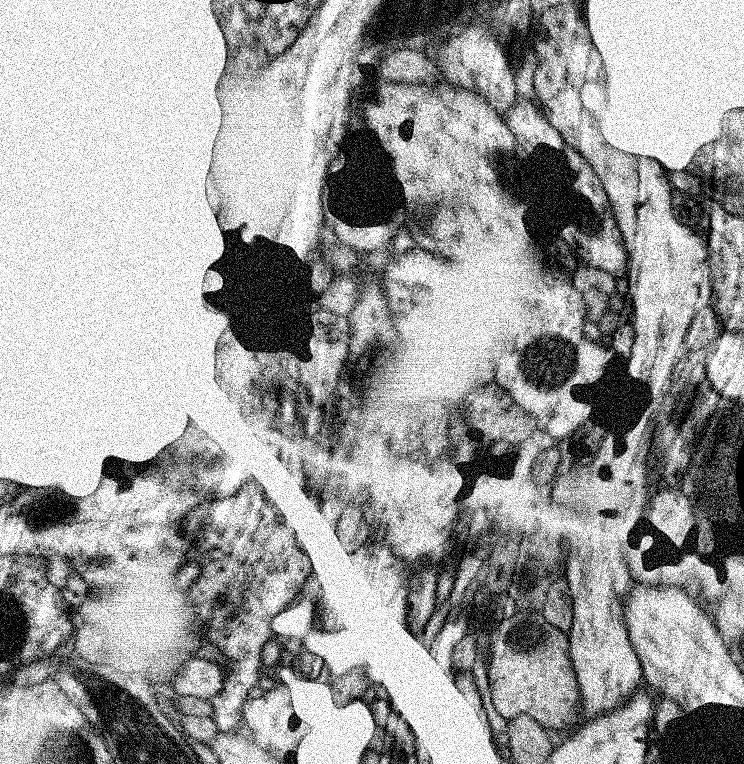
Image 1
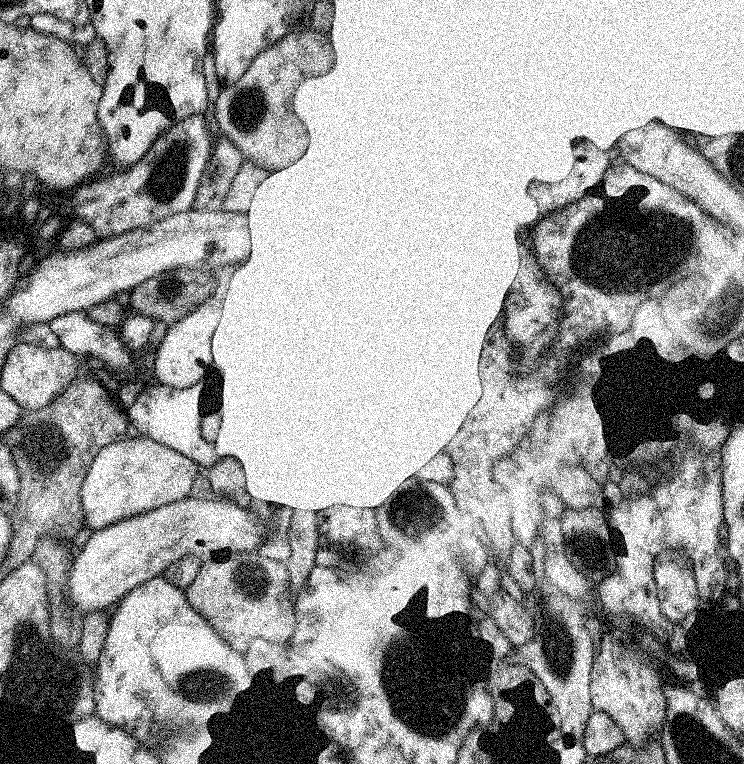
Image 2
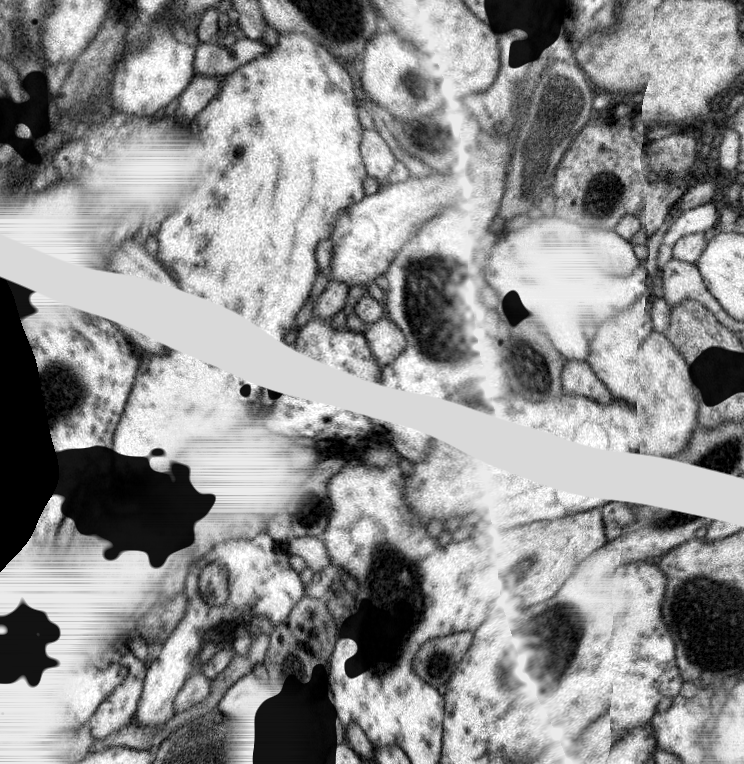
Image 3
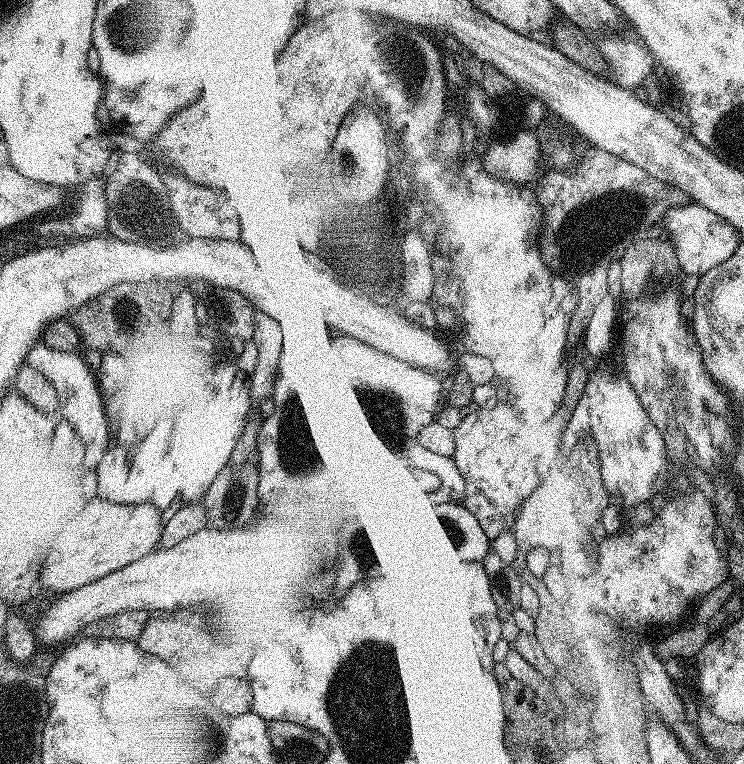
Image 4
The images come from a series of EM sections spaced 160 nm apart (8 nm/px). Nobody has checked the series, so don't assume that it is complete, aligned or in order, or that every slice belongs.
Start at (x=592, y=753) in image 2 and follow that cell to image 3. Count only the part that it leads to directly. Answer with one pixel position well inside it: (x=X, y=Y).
(x=195, y=691)

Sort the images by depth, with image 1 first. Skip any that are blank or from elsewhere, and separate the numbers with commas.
1, 2, 4, 3

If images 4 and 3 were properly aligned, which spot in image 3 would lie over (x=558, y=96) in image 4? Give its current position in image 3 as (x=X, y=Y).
(x=160, y=41)

